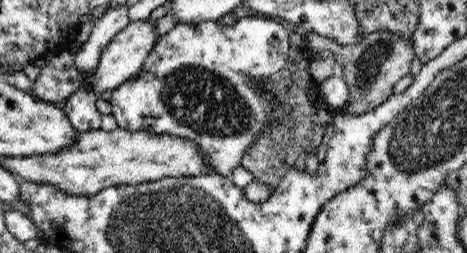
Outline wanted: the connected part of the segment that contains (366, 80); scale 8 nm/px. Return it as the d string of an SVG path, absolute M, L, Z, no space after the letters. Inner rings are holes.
M390 30L371 32L354 46L340 46L333 38L326 38L315 32L304 31L303 40L311 56L334 54L336 64L339 66L337 73L348 85L348 102L341 110L343 114L354 116L370 112L388 100L388 97L394 94L392 93L394 84L411 73L411 62L416 57L412 41Z

